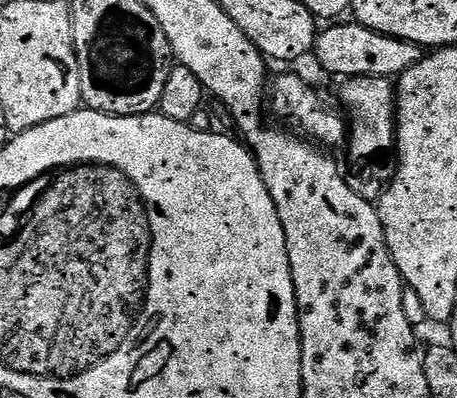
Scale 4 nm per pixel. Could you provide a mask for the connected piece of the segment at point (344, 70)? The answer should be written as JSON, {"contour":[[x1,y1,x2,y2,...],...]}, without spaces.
{"contour":[[328,24,316,36,314,59,328,74,341,74,344,80,349,78,390,78,399,79,422,57,421,47,413,42,403,42,385,34,374,32,359,24,340,26,344,24]]}

